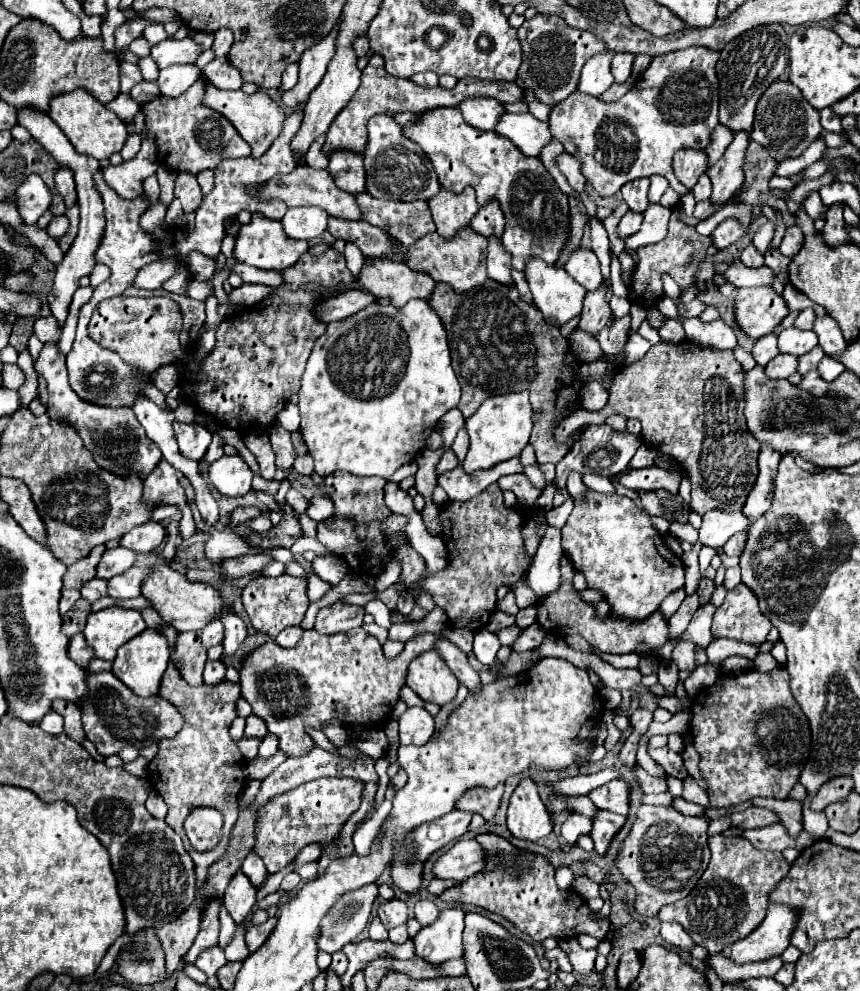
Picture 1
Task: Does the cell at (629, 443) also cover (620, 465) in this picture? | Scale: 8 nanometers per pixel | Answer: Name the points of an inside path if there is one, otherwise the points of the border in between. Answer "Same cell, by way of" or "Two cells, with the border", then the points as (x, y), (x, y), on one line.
Same cell, by way of (627, 454)

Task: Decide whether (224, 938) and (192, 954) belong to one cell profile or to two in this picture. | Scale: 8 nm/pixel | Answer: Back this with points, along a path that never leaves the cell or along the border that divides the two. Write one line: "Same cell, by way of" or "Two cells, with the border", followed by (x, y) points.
Two cells, with the border (218, 945), (218, 938), (220, 932), (219, 912), (220, 907), (223, 904)

